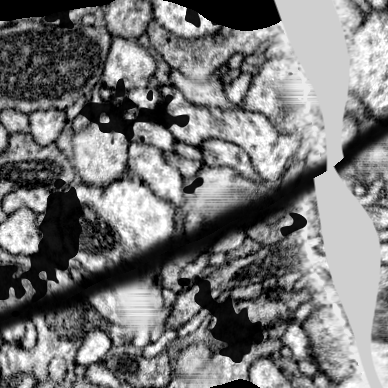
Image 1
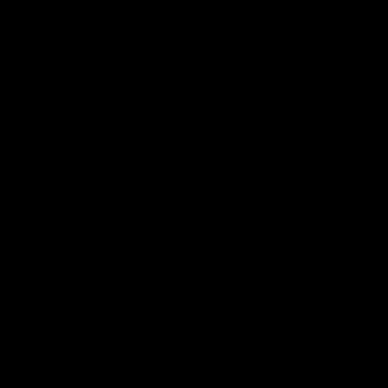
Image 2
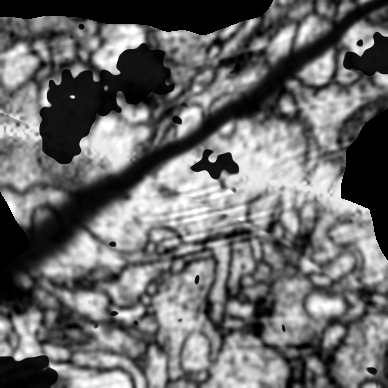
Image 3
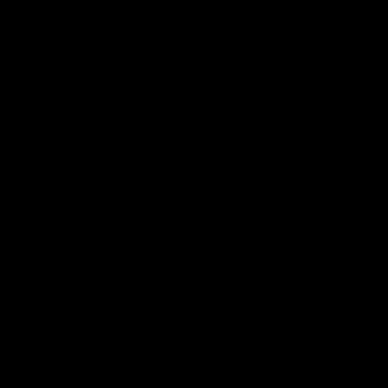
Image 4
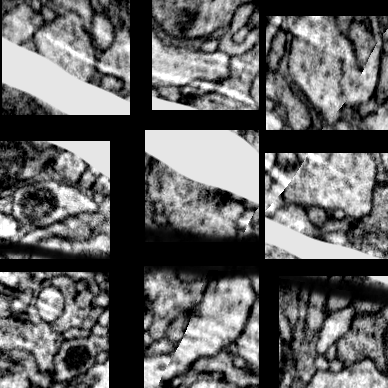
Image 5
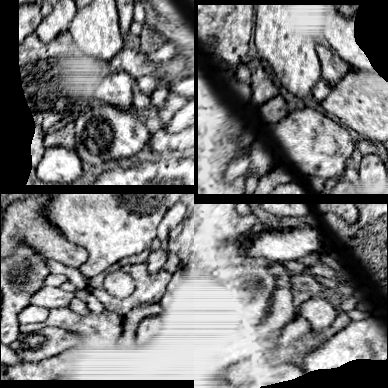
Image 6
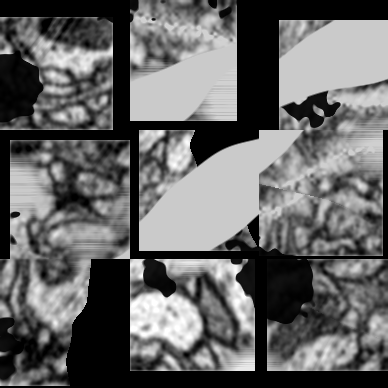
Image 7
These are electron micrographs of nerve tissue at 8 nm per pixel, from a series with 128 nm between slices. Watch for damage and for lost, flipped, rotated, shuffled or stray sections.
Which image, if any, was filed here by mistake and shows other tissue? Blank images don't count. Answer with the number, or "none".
none

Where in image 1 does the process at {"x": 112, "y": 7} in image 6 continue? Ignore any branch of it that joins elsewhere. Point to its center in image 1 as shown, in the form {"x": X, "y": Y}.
{"x": 99, "y": 150}

